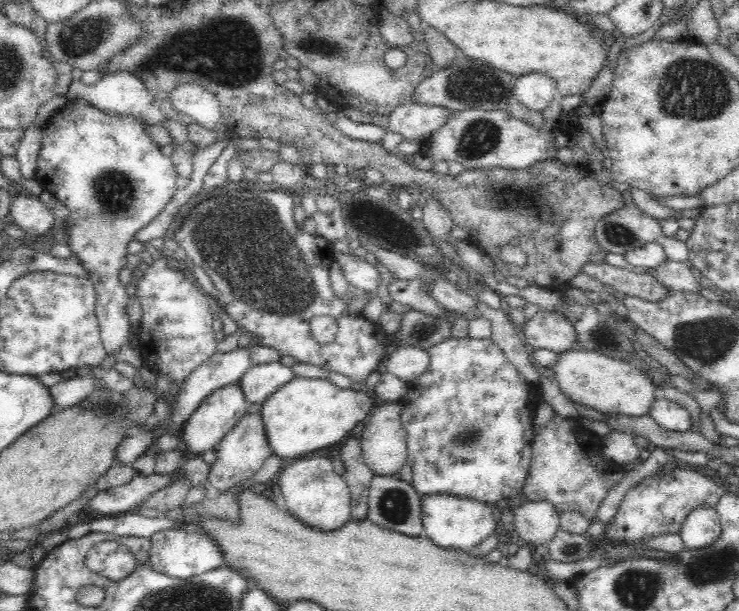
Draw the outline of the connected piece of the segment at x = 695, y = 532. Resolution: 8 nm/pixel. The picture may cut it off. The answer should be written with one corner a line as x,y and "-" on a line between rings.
702,504
702,506
694,506
694,510
690,510
690,514
687,518
684,518
684,522
682,522
677,534
680,535
685,549
692,549
712,544
720,534
720,530
722,530
722,527
720,527
717,509
714,506

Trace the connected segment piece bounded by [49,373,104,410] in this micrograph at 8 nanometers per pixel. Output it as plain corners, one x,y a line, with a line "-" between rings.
77,374
74,378
64,379
49,388
54,410
76,406
84,397
92,394
102,381
94,379
91,374

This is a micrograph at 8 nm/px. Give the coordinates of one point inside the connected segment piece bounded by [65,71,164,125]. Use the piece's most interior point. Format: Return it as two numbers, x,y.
122,94

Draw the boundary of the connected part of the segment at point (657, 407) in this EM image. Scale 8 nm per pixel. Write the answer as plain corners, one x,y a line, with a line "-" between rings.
661,397
655,398
648,407
650,415
658,426
670,431
688,431
690,424
688,410
680,403

